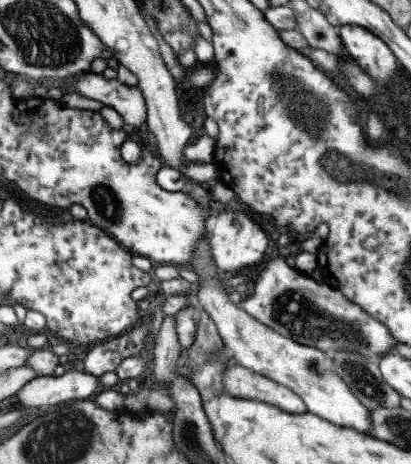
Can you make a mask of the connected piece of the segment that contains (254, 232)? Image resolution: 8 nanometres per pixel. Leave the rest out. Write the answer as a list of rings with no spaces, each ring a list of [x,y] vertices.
[[[228,211],[228,213],[219,214],[213,218],[209,244],[211,245],[211,257],[216,267],[224,271],[236,271],[260,261],[269,246],[269,239],[262,228],[252,223],[244,213]]]

